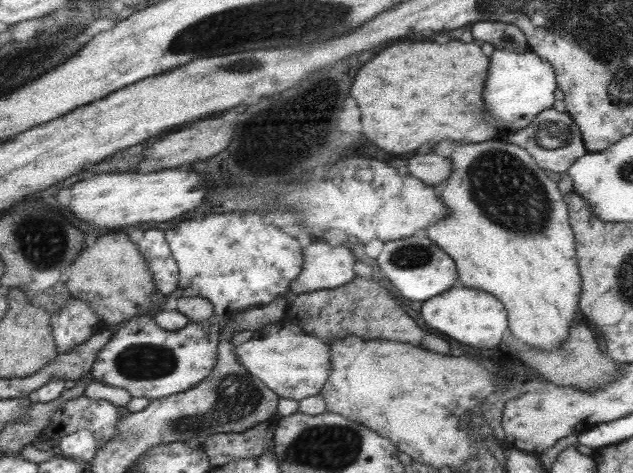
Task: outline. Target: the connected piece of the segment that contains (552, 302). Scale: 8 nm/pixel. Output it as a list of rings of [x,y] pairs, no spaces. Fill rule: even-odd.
[[[502,140],[484,141],[484,143],[468,143],[464,147],[458,147],[452,155],[452,161],[456,161],[456,165],[451,165],[451,175],[449,179],[444,181],[442,186],[444,189],[437,189],[441,202],[444,202],[449,209],[449,215],[429,227],[426,227],[423,234],[435,242],[439,249],[448,254],[448,258],[455,261],[455,269],[459,270],[459,282],[464,288],[483,290],[486,293],[492,293],[492,297],[496,297],[508,311],[508,331],[512,337],[518,341],[537,347],[544,351],[552,351],[563,345],[563,341],[567,341],[569,337],[570,325],[574,323],[576,315],[578,315],[578,295],[580,295],[580,275],[578,275],[578,267],[576,267],[576,257],[574,257],[574,235],[570,228],[569,213],[567,202],[562,201],[562,195],[556,189],[556,183],[552,179],[548,179],[543,169],[540,169],[537,163],[531,158],[531,154],[520,146]]]

